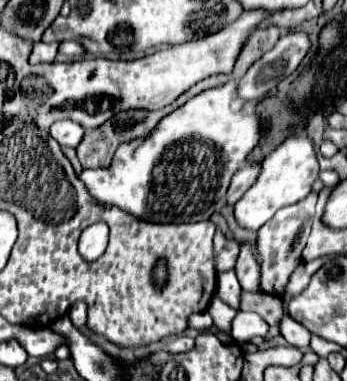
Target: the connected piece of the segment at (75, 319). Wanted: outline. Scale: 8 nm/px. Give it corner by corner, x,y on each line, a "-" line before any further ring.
78,301
78,303
74,303
74,305
70,307
68,315
70,315
72,323
74,323
74,325
76,325
78,329
86,327
86,317
88,317
88,305
86,305
84,301

